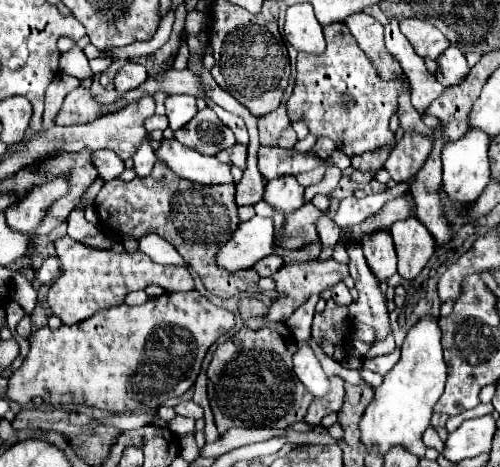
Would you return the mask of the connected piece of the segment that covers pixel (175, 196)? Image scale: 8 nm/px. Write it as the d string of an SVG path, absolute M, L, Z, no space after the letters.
M157 162L153 172L145 178L135 178L131 182L123 182L119 178L113 178L113 180L105 182L101 192L97 194L95 210L97 210L97 216L99 216L99 226L103 228L105 234L107 234L107 228L109 228L109 234L117 236L117 238L121 238L123 234L133 236L133 238L141 238L141 236L151 234L151 232L165 238L183 256L183 260L189 262L197 270L205 288L209 292L213 292L215 296L231 298L231 296L237 296L237 294L243 294L243 292L263 292L271 298L278 296L275 289L264 291L255 286L255 282L259 280L259 274L253 268L239 270L239 272L229 272L229 270L225 270L217 264L217 252L221 250L221 246L231 238L231 234L239 226L237 204L235 204L235 184L211 184L211 186L207 186L207 184L191 182L191 180L185 180L185 178L177 176L163 162Z

